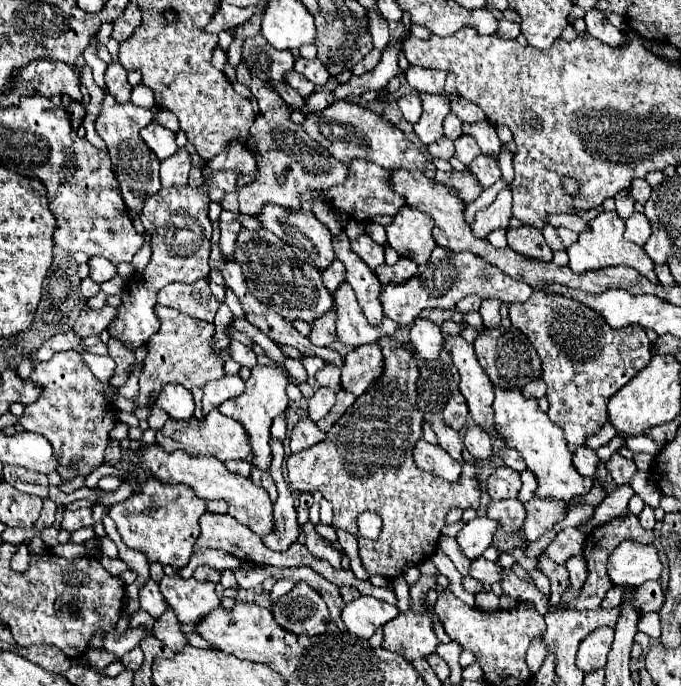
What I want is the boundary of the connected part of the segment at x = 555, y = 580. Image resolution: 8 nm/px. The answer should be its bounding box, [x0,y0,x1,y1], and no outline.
[538,555,570,607]

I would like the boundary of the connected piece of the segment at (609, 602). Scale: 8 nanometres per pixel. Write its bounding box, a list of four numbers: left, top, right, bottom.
[601,585,622,609]

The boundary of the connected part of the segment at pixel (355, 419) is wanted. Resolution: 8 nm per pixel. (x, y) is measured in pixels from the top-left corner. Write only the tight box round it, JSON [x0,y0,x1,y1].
[286,335,482,579]

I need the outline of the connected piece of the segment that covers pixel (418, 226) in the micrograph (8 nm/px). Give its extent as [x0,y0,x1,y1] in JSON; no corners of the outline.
[386,207,436,265]

